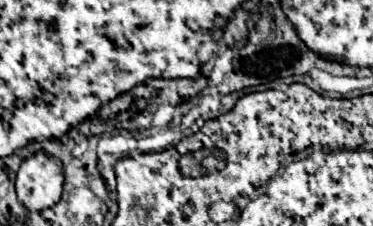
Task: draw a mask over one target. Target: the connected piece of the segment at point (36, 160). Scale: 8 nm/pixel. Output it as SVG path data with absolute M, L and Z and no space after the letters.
M42 152L32 154L20 164L16 178L18 200L30 210L44 210L60 200L64 172L58 158Z

